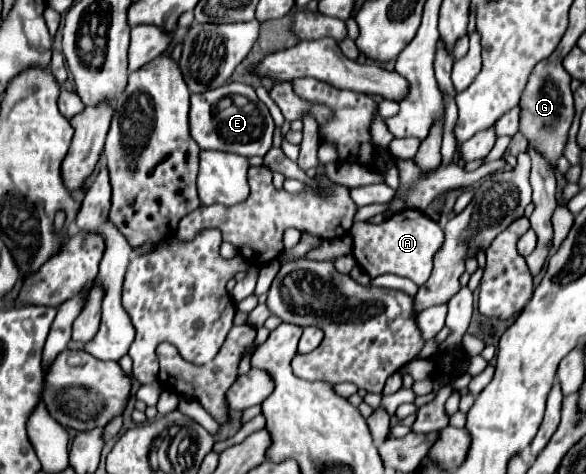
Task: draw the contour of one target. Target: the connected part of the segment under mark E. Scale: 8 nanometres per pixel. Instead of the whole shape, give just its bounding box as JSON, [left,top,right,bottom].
[189,83,275,157]

